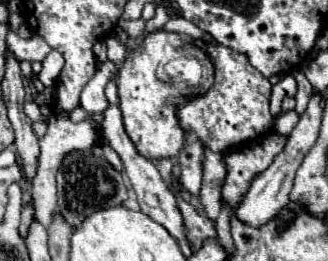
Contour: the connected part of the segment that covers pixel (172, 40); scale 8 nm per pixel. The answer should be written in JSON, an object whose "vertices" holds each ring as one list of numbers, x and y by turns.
{"vertices":[[154,32,154,34,148,34,146,38,144,38,144,42,142,42,142,46,140,48,136,48,136,50,132,50,128,56,126,56,126,60,124,60,124,64,120,66,120,70,118,70,118,100,120,100,120,110,122,110,122,116,124,116,124,128,126,128,126,134,130,136,130,140,134,142,134,146,136,146,136,150,142,154,142,156,146,156,148,160,160,160,160,158,172,158,172,156,178,156,180,154,180,150,182,150,182,146,184,146,184,130,180,128,180,124,178,124,178,118,176,118,176,98,174,96,182,96,182,94,190,95,191,92,206,92,206,90,195,90,199,87,200,82,198,82,198,86,178,86,178,84,170,84,168,80,162,80,162,78,166,78,164,76,164,66,166,66,166,62,170,62,170,60,174,60,178,54,182,52,182,40,180,40,180,36,178,34,170,34,170,32]]}

